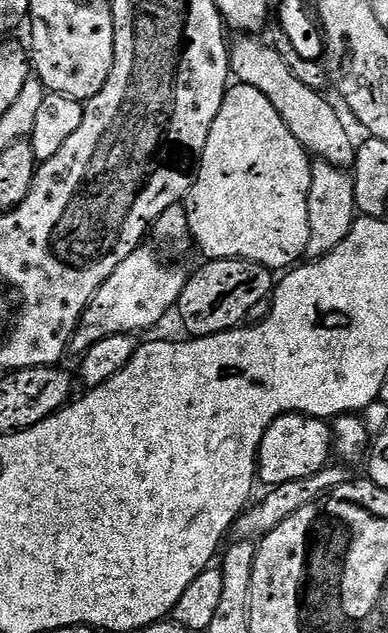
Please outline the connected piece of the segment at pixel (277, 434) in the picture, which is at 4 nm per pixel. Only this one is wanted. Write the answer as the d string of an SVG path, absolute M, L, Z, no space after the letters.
M290 414L278 417L260 442L260 454L258 456L258 475L261 480L269 479L269 484L285 483L298 477L313 475L316 471L321 471L323 467L329 466L331 456L334 451L334 431L323 419L316 419L313 415Z

